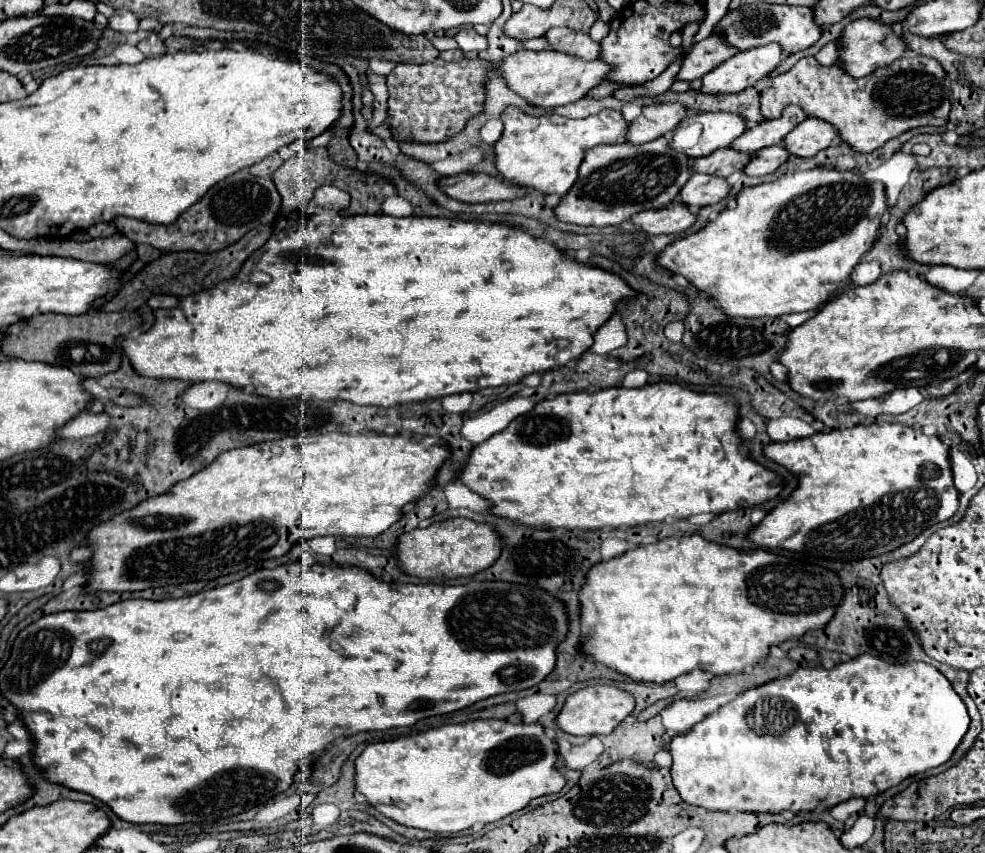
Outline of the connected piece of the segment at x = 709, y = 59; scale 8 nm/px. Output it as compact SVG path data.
M711 37L695 43L683 57L679 79L693 81L715 69L719 63L733 57L737 49L729 49L729 45L721 45L721 41L713 41Z

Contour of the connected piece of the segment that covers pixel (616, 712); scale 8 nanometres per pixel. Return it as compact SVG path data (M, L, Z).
M593 685L593 687L581 689L565 699L563 709L555 717L555 725L569 735L607 735L633 711L633 707L635 707L635 701L629 693L625 693L617 687Z

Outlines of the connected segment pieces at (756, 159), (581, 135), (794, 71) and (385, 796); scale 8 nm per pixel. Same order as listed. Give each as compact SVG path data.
M771 145L765 147L761 151L757 151L755 155L751 155L749 163L743 167L743 173L749 177L763 177L769 173L775 173L777 167L781 163L785 163L789 159L789 155L785 153L783 145Z
M515 107L505 109L501 115L505 129L501 139L493 145L495 167L501 173L503 181L509 181L517 187L529 187L543 195L565 195L573 181L577 179L577 169L583 161L585 149L603 145L603 143L623 143L625 125L629 125L619 111L603 109L597 115L585 119L567 119L561 115L541 115L529 117Z
M905 55L861 79L849 77L839 65L823 67L815 57L803 57L787 73L771 77L771 87L761 91L761 115L775 119L789 103L799 105L807 117L831 123L841 141L857 153L871 153L913 127L943 127L951 111L951 101L945 99L943 69L923 55Z
M467 721L413 733L395 741L369 743L355 759L355 789L365 795L387 819L433 833L459 833L475 823L499 821L527 807L529 799L559 793L565 777L557 771L557 743L543 733L539 723L519 725L509 721Z

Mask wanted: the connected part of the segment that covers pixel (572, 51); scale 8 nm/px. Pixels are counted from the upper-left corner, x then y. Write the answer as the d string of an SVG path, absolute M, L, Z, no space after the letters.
M555 27L545 33L545 39L555 51L569 53L569 55L585 59L585 61L597 59L597 43L591 41L591 37L585 33L575 33L573 29Z

